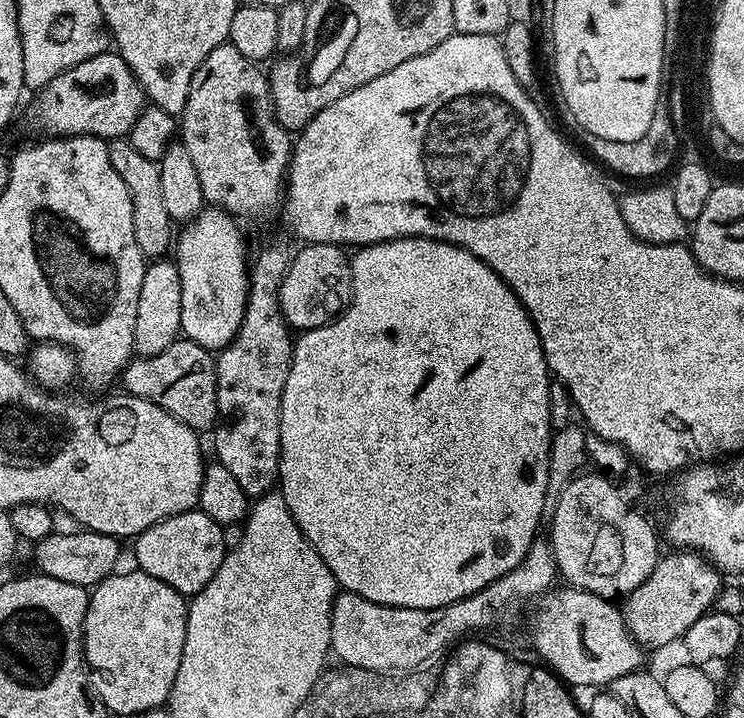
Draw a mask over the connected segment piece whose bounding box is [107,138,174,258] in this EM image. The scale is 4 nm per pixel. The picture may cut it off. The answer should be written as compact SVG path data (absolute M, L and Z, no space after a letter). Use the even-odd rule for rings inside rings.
M126 138L107 141L110 163L118 170L122 182L126 182L126 190L130 190L130 202L134 210L134 238L138 242L138 250L142 250L145 258L164 258L169 255L174 244L174 221L166 214L166 205L162 202L162 178L157 161L138 154L134 146Z

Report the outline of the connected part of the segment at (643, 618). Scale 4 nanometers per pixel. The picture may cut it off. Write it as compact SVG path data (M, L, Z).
M672 550L657 560L650 578L633 590L623 601L622 611L628 633L637 644L648 648L664 648L679 641L692 626L713 611L722 589L722 573L698 552Z

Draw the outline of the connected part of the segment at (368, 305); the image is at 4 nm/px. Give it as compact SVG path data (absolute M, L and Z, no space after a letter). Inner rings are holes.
M407 236L357 247L351 253L350 263L352 265L352 298L348 302L348 307L332 323L324 324L321 328L301 331L295 337L292 345L290 374L286 374L286 386L282 390L278 491L283 496L294 522L298 522L298 526L310 542L310 546L314 546L314 550L318 550L318 554L326 562L326 566L330 566L337 585L343 591L353 592L370 602L378 602L395 608L441 608L447 604L465 600L467 596L473 596L488 584L494 583L510 570L517 568L527 558L530 546L537 539L536 527L540 528L542 524L540 515L542 514L543 500L547 494L548 462L551 458L551 444L554 435L550 418L550 386L553 381L550 379L542 342L538 338L538 330L528 316L528 311L524 309L520 299L512 293L506 281L490 266L486 266L486 262L482 262L474 254L467 252L465 248L460 248L457 244L447 244L444 240L431 240L425 236Z

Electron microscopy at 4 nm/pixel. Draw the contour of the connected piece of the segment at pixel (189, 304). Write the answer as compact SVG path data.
M205 206L183 225L184 233L179 233L174 244L174 263L182 286L180 331L209 350L222 349L236 337L246 310L250 252L248 256L239 226L237 217L224 209Z

